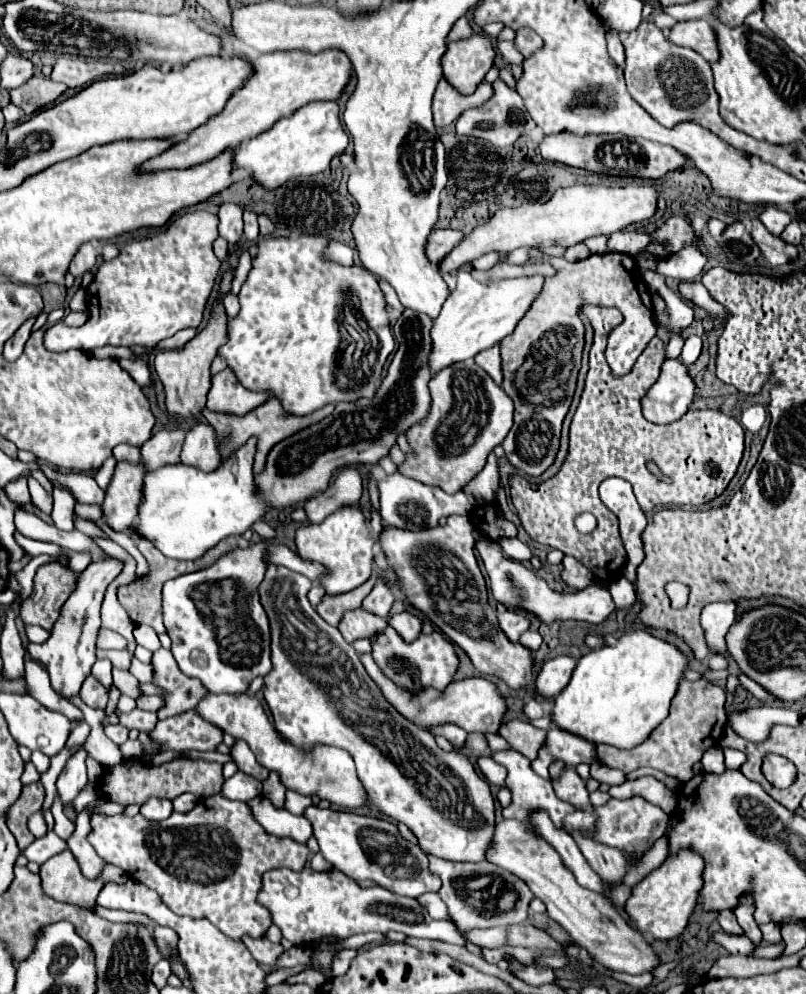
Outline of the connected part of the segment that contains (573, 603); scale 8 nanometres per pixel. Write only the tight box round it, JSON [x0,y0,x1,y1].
[478,541,614,625]

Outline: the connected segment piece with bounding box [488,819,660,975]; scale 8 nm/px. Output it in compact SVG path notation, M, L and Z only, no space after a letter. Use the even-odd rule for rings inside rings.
M502 819L496 825L494 843L488 851L488 861L524 879L532 893L544 901L546 913L556 923L560 923L574 937L574 941L582 945L582 949L586 949L590 957L594 957L594 961L598 961L606 969L628 975L642 975L652 973L660 965L660 959L652 951L650 943L638 931L630 929L620 911L614 909L610 901L606 901L606 895L580 887L574 873L570 873L562 865L562 859L558 857L554 847L532 833L522 821Z

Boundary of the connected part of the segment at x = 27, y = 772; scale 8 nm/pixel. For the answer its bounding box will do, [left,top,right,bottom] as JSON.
[21,761,40,785]

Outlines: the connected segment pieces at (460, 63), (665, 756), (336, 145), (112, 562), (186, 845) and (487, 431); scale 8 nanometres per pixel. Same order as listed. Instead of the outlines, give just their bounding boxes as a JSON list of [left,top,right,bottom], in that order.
[[442,35,494,93],[596,681,726,781],[232,101,348,189],[28,557,122,699],[88,793,308,941],[398,359,514,495]]

